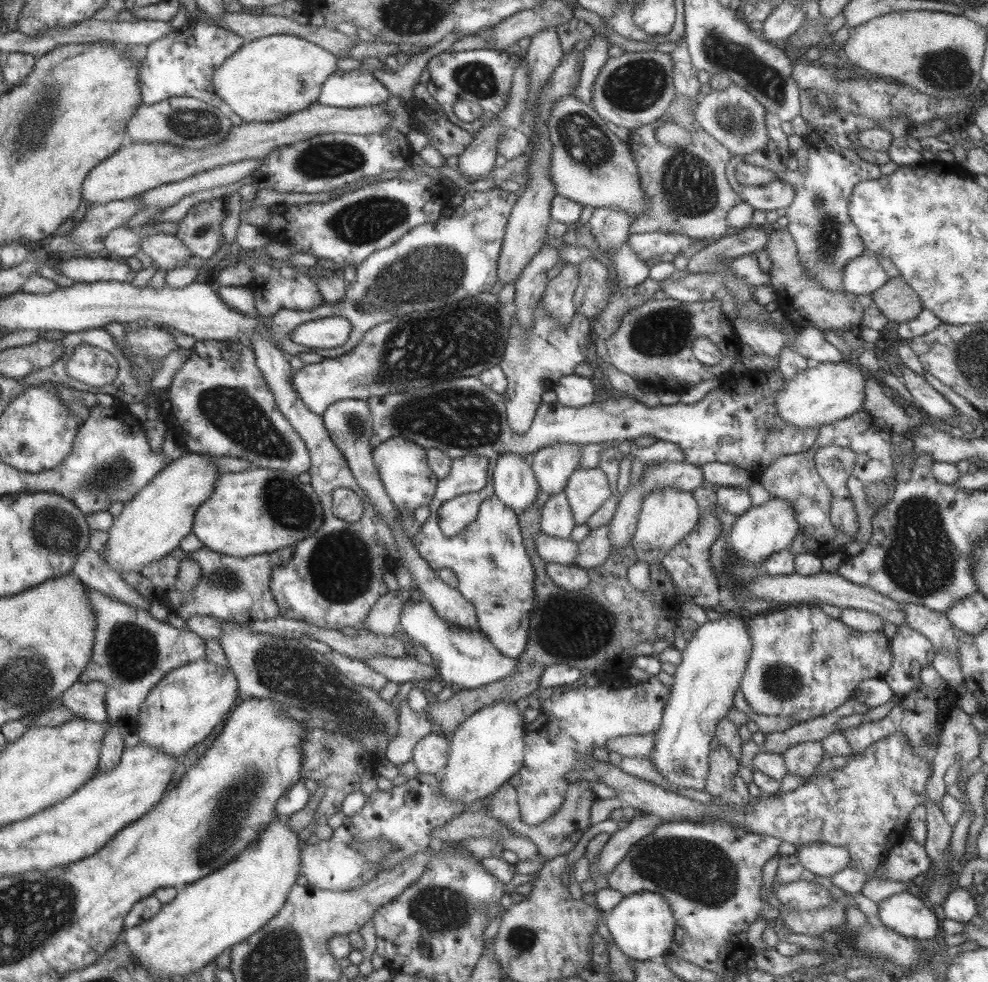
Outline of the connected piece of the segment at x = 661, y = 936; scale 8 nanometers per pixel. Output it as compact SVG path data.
M654 892L623 895L623 899L604 919L616 946L636 961L662 957L675 941L676 920L668 900Z

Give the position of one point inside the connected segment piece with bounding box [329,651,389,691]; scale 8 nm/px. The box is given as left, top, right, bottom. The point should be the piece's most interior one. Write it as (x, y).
(354, 669)

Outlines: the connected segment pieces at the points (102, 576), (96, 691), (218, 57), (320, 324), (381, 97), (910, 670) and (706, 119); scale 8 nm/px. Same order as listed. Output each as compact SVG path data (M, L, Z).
M90 548L76 558L76 562L72 566L72 573L86 587L103 592L106 596L112 596L116 600L122 600L122 602L142 608L142 610L150 608L152 599L146 599L132 589L122 579L120 573L112 570L104 562L101 554Z
M76 681L62 693L62 705L76 717L94 722L108 722L106 700L108 686L100 681L83 683Z
M188 16L183 26L174 30L172 34L145 46L146 54L138 68L143 104L154 105L164 98L190 96L220 107L223 100L216 96L212 84L214 73L245 42L244 37L218 24L208 24L208 20L204 22Z
M330 316L305 322L292 330L291 340L297 346L314 349L334 349L343 346L351 334L351 322L340 316Z
M368 68L338 70L326 78L317 103L339 108L386 104L391 92Z
M907 624L898 626L890 651L894 653L894 662L882 678L899 696L916 688L916 684L920 682L920 670L932 664L936 656L930 640Z
M730 84L721 91L710 91L699 96L695 118L706 132L724 144L734 154L750 154L764 150L768 144L767 111L752 93L737 84Z

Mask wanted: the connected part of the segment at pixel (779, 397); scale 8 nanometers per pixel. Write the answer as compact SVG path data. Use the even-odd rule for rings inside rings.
M854 356L842 360L840 363L824 362L811 364L794 378L785 380L784 387L776 393L776 410L778 416L787 424L798 428L814 428L824 426L852 416L862 410L864 403L864 388L868 376Z

